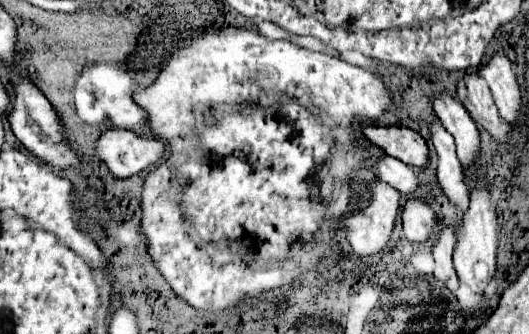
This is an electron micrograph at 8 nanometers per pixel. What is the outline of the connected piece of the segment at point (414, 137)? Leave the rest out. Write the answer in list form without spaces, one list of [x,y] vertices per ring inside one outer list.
[[[364,127],[364,135],[370,143],[386,151],[386,155],[400,159],[402,163],[418,169],[428,167],[426,139],[406,127]]]

